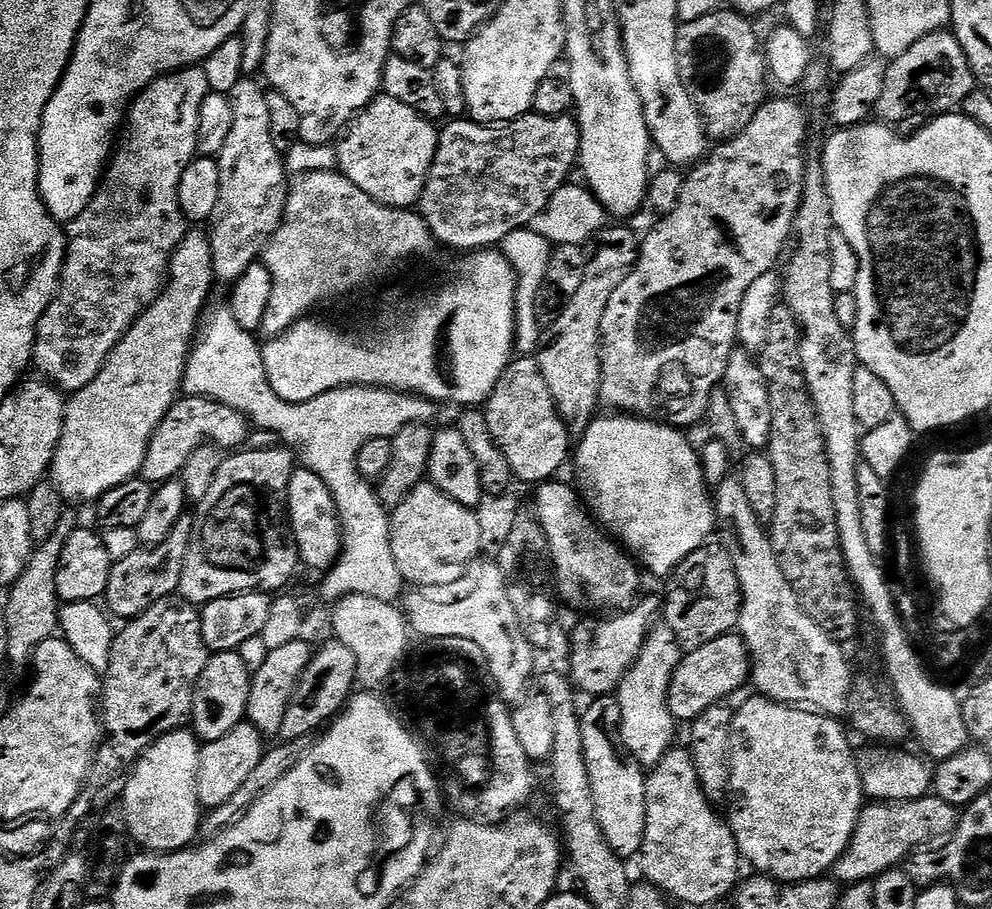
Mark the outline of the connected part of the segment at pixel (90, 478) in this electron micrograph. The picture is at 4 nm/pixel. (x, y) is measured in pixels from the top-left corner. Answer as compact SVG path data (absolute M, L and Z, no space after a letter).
M190 230L184 236L184 241L172 252L168 275L160 297L133 322L130 330L126 330L126 334L106 358L104 368L96 375L94 382L87 384L81 392L71 393L67 401L64 409L64 433L56 447L50 469L51 481L65 501L96 502L101 496L114 490L114 486L122 486L122 482L137 479L152 435L181 395L188 357L192 355L194 341L202 324L200 311L208 304L212 284L217 283L212 242L207 231Z

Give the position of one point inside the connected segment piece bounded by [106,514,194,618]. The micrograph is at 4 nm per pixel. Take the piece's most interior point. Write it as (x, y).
(150, 575)

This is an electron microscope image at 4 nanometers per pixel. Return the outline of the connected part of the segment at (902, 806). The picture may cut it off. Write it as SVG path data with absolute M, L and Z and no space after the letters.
M935 794L922 799L871 801L860 814L850 846L838 858L834 876L841 885L872 880L903 865L908 857L923 849L931 840L943 841L956 831L958 808Z

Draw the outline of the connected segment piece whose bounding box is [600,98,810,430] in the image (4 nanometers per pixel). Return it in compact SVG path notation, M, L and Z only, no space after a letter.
M768 98L765 99L763 106L761 106L758 110L758 114L750 122L750 126L746 126L746 130L742 130L742 134L738 134L732 140L725 140L719 146L713 147L711 151L707 153L706 158L699 161L699 163L697 163L695 167L693 167L691 171L687 173L680 204L674 209L672 213L669 214L669 216L663 217L663 219L659 221L660 225L658 225L657 228L645 238L645 240L643 237L642 243L638 248L635 268L632 269L632 273L630 273L626 278L626 282L622 282L622 286L618 286L618 290L614 290L614 295L610 298L610 306L606 306L606 314L602 318L602 326L600 327L600 361L602 362L600 398L605 405L609 404L609 406L612 407L609 409L615 410L620 414L631 414L641 418L659 420L681 430L688 430L688 427L690 427L691 424L696 424L699 422L699 420L701 423L701 421L707 417L710 394L715 388L721 387L724 378L724 371L728 365L728 359L738 344L736 339L736 331L738 330L738 306L742 306L742 294L746 294L746 290L750 290L750 286L757 280L757 278L762 278L762 274L773 271L773 269L777 267L776 263L778 263L780 260L780 251L782 251L783 248L785 251L785 249L789 247L790 237L792 234L792 223L798 214L798 206L800 205L800 199L802 198L802 186L804 185L804 153L806 151L809 135L810 120L806 115L806 108L804 112L803 106L800 104L795 104L795 102L792 100L772 100L772 98Z

